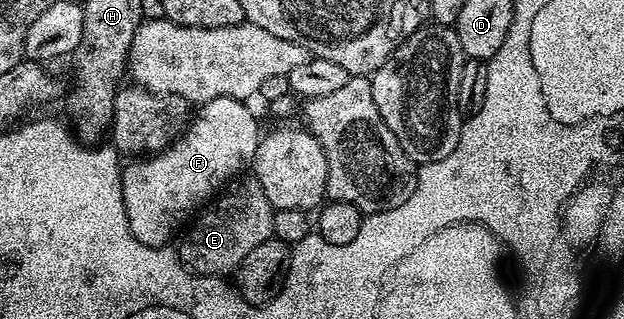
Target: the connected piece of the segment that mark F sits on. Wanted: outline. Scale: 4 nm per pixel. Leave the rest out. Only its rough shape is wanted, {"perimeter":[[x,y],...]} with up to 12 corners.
{"perimeter":[[246,101],[196,109],[168,148],[122,167],[131,234],[168,245],[252,165]]}

